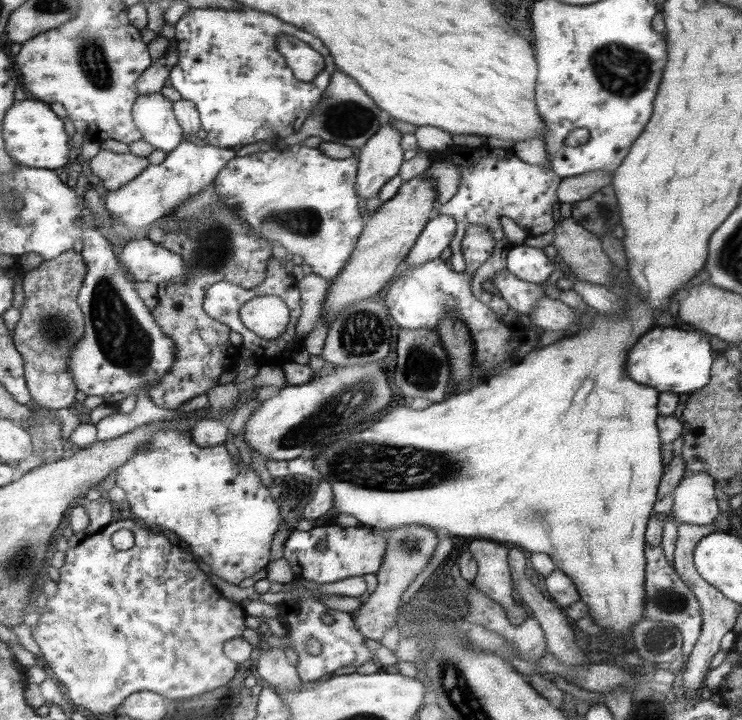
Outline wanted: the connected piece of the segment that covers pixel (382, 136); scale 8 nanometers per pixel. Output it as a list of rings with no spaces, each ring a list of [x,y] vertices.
[[[388,122],[361,147],[356,193],[362,201],[378,197],[380,189],[399,175],[404,162],[402,138]]]

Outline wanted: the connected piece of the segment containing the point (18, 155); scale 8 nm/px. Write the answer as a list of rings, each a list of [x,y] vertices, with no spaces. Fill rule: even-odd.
[[[38,100],[16,101],[7,112],[3,124],[7,153],[16,163],[28,168],[46,168],[55,171],[68,162],[68,134],[64,122],[50,110],[50,106]]]

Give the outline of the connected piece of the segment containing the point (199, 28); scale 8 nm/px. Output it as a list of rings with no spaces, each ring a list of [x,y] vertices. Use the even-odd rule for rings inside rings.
[[[196,8],[180,17],[175,28],[179,61],[171,70],[170,84],[180,92],[182,99],[195,103],[207,134],[205,142],[216,145],[216,148],[232,149],[236,144],[253,148],[250,142],[272,138],[279,143],[290,134],[296,134],[330,84],[332,73],[337,70],[323,40],[282,22],[272,13],[250,8]],[[282,33],[299,38],[323,56],[323,72],[314,80],[298,80],[282,55],[276,52],[274,40]]]

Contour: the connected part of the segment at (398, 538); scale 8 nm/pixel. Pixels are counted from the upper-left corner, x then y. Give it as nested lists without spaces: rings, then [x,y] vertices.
[[[393,528],[392,530],[377,532],[382,533],[387,540],[387,554],[385,554],[383,566],[376,573],[378,579],[377,589],[369,596],[368,601],[354,612],[351,612],[351,615],[354,617],[355,628],[357,628],[360,635],[380,640],[389,631],[388,629],[394,626],[394,620],[398,616],[398,608],[401,606],[401,596],[408,585],[414,580],[415,576],[429,563],[432,553],[436,550],[438,538],[428,528]]]

